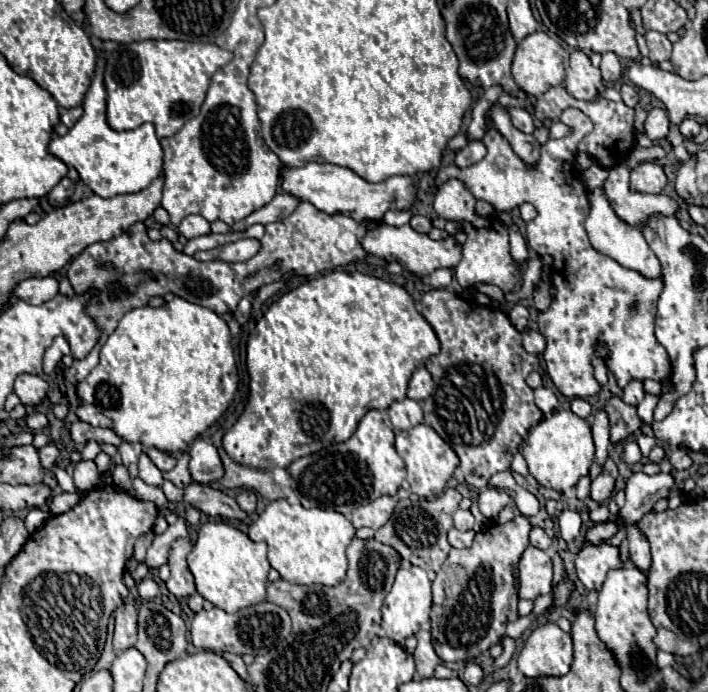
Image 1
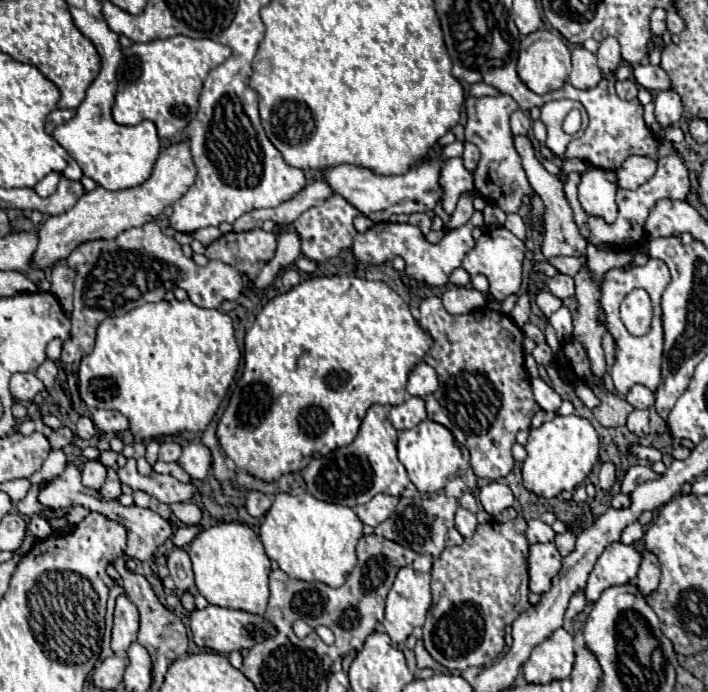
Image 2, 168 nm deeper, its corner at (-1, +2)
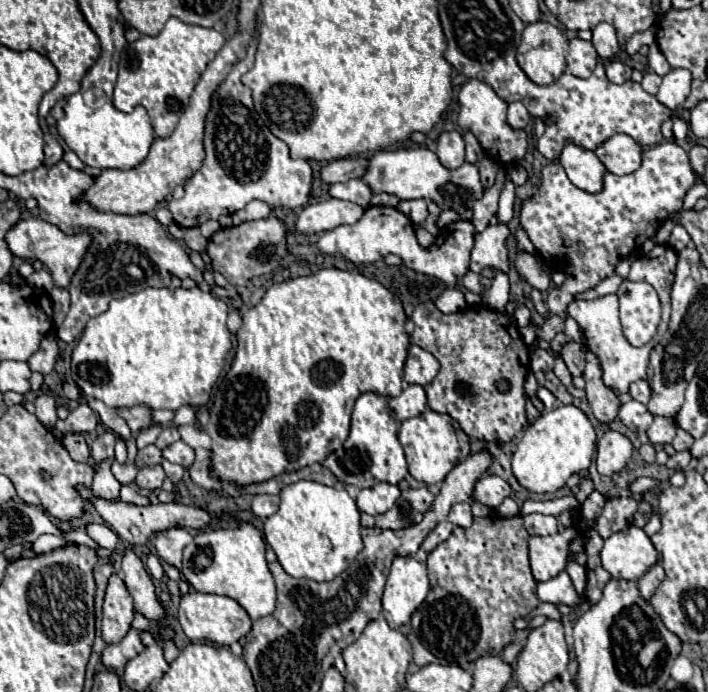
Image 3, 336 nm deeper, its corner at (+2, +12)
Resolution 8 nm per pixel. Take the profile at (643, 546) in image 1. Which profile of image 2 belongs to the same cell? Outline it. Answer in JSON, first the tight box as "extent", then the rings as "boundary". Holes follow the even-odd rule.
{"extent":[636,552,660,596],"boundary":[[[644,552],[642,554],[642,566],[640,566],[640,572],[636,576],[636,586],[638,586],[638,592],[642,596],[648,596],[650,592],[654,592],[658,588],[658,582],[660,582],[660,562],[658,558],[654,558],[654,554],[650,552]]]}

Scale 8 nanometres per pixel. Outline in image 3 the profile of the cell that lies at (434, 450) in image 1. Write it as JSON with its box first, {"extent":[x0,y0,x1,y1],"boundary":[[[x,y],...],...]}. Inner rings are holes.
{"extent":[399,408,470,484],"boundary":[[[429,408],[421,416],[401,422],[399,442],[405,450],[409,472],[415,480],[425,482],[425,484],[439,484],[459,461],[470,455],[469,437],[468,442],[458,441],[453,424],[458,423],[452,422],[451,424],[451,418],[447,414],[437,414]]]}

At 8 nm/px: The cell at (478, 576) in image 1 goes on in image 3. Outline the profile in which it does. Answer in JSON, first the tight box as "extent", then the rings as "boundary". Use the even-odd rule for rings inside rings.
{"extent":[411,514,539,668],"boundary":[[[493,514],[487,518],[475,518],[469,528],[455,528],[453,534],[429,554],[427,568],[431,590],[425,602],[415,610],[411,628],[431,654],[463,668],[467,662],[475,662],[481,656],[503,652],[515,634],[513,620],[529,614],[539,604],[535,596],[537,582],[531,574],[527,558],[527,540],[529,534],[523,528],[521,516],[501,518]]]}

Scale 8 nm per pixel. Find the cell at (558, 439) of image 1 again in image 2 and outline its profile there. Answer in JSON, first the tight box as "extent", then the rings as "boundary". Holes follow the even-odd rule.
{"extent":[522,414,600,498],"boundary":[[[576,414],[572,416],[556,416],[544,422],[540,428],[530,430],[530,438],[526,444],[526,460],[522,462],[522,484],[526,490],[536,496],[554,498],[560,492],[572,492],[580,486],[592,468],[598,464],[600,442],[594,426]]]}

